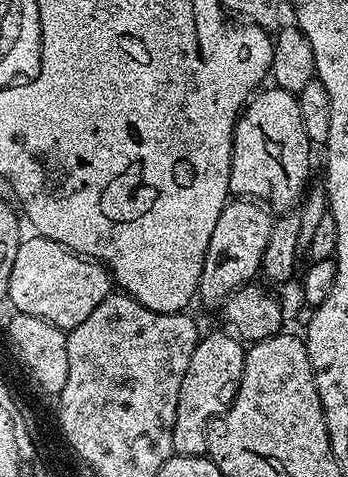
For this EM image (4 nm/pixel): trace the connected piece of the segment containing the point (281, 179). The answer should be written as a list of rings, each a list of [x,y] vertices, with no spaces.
[[[274,86],[265,88],[248,99],[235,121],[229,186],[234,195],[252,196],[252,201],[262,202],[272,213],[282,214],[300,203],[308,187],[313,145],[301,123],[298,95]]]

